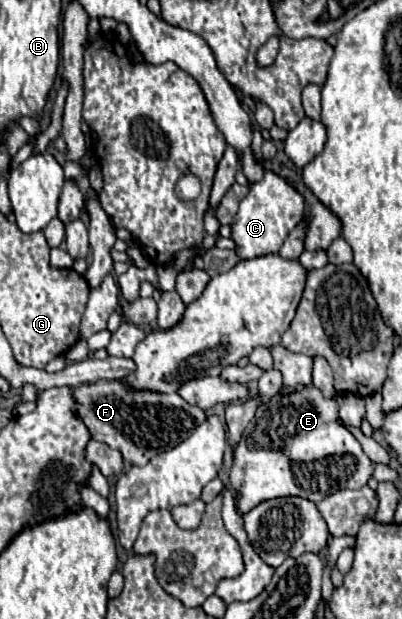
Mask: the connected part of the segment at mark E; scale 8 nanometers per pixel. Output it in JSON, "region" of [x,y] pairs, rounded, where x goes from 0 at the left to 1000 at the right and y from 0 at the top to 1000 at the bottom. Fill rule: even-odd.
{"region":[[[739,625],[729,638],[679,638],[664,651],[649,651],[634,674],[619,680],[600,712],[580,729],[580,751],[570,761],[570,777],[595,803],[595,826],[614,829],[644,813],[684,803],[759,803],[794,813],[823,796],[848,790],[898,790],[923,764],[928,745],[903,732],[893,712],[838,683],[838,648],[808,645],[784,625]]]}

